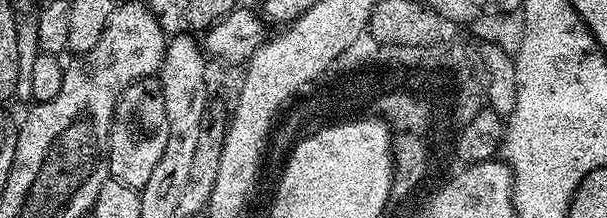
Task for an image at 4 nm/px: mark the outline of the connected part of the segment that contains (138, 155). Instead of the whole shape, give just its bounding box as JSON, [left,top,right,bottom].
[108,76,167,190]

